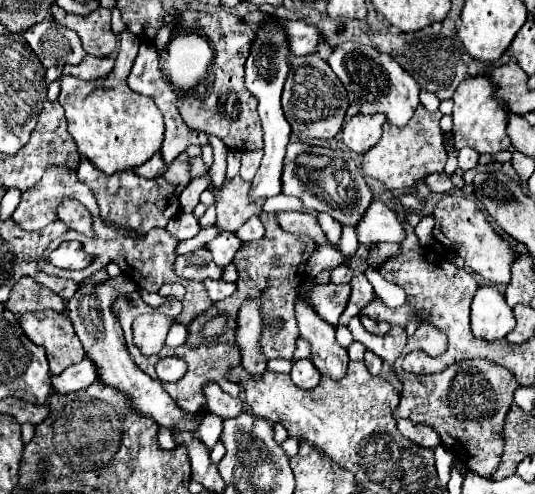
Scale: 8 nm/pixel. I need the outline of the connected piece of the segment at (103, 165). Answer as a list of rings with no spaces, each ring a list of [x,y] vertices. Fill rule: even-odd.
[[[123,31],[119,35],[119,48],[115,69],[107,79],[83,81],[71,75],[61,77],[59,103],[65,109],[69,135],[75,139],[81,157],[87,157],[105,175],[135,169],[155,155],[163,143],[163,115],[151,97],[139,95],[129,89],[127,77],[137,57],[141,41]]]

